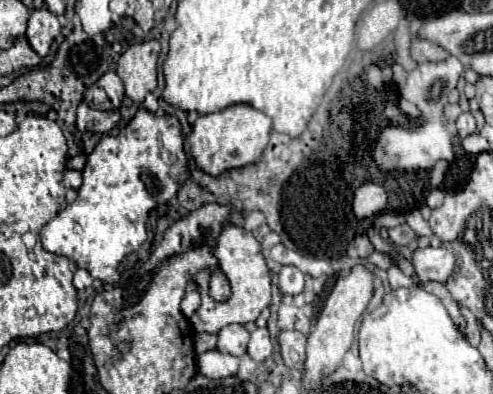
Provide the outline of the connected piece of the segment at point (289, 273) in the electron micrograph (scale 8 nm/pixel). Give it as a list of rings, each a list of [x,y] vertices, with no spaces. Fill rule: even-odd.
[[[282,266],[278,274],[278,288],[282,294],[296,296],[304,290],[304,274],[294,266]]]

